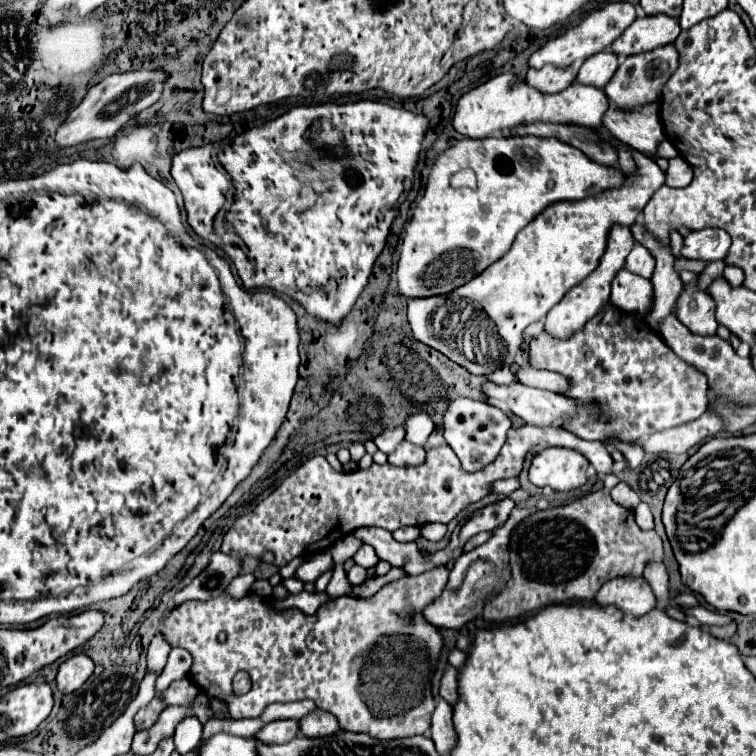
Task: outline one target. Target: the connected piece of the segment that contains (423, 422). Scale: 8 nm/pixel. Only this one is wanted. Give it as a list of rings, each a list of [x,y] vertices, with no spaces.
[[[418,412],[416,416],[408,416],[406,420],[406,440],[412,442],[412,444],[418,444],[418,446],[424,446],[430,432],[434,430],[434,422],[428,414],[424,412]]]

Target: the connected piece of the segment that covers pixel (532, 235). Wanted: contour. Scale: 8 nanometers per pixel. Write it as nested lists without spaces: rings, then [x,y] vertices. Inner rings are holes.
[[[636,152],[634,162],[636,172],[626,176],[622,186],[584,200],[550,204],[518,232],[512,248],[492,264],[492,268],[486,268],[476,276],[476,280],[470,280],[456,288],[456,292],[444,296],[424,300],[412,298],[408,310],[412,338],[438,350],[470,374],[488,376],[502,364],[512,364],[512,358],[522,344],[524,328],[542,320],[572,286],[582,282],[598,266],[606,250],[610,228],[614,224],[632,226],[644,210],[644,204],[652,198],[652,192],[664,184],[666,176],[654,160]],[[484,320],[492,324],[492,332],[496,332],[500,340],[476,340],[476,328],[484,328]],[[502,344],[506,352],[502,352]]]

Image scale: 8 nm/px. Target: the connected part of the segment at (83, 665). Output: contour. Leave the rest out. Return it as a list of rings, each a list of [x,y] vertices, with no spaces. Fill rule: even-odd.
[[[86,654],[70,656],[58,668],[58,676],[56,676],[58,690],[64,694],[78,690],[90,678],[92,672],[94,672],[94,662]]]

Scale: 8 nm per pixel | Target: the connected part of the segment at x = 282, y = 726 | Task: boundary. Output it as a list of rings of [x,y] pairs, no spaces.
[[[274,720],[254,734],[254,740],[262,744],[286,744],[300,732],[296,720]]]

